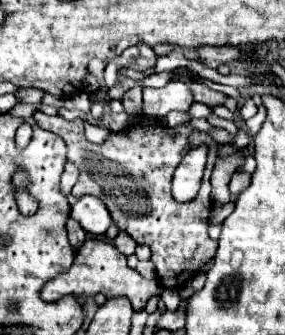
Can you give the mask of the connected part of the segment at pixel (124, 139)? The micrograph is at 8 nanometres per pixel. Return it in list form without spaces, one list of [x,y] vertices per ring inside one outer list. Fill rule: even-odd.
[[[38,110],[34,112],[34,120],[40,128],[58,134],[66,142],[70,150],[68,162],[76,162],[80,168],[74,196],[98,196],[104,204],[108,204],[112,220],[120,232],[128,232],[138,244],[150,246],[152,262],[162,286],[180,288],[190,280],[194,272],[198,272],[202,264],[210,262],[216,252],[216,242],[212,242],[208,236],[208,216],[212,210],[210,174],[218,158],[218,144],[210,138],[210,134],[192,130],[186,124],[178,128],[166,128],[156,120],[138,116],[134,128],[112,134],[112,140],[96,146],[86,140],[82,118],[64,120],[62,116],[46,116]],[[202,144],[208,146],[208,164],[198,196],[190,202],[176,202],[170,194],[174,168],[180,164],[188,150]]]

